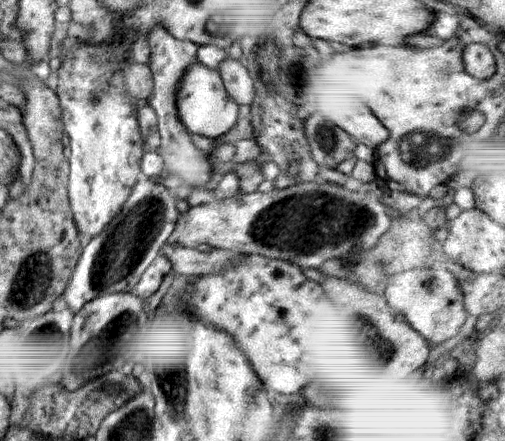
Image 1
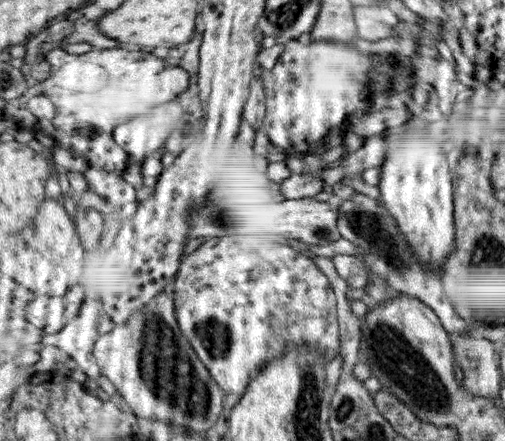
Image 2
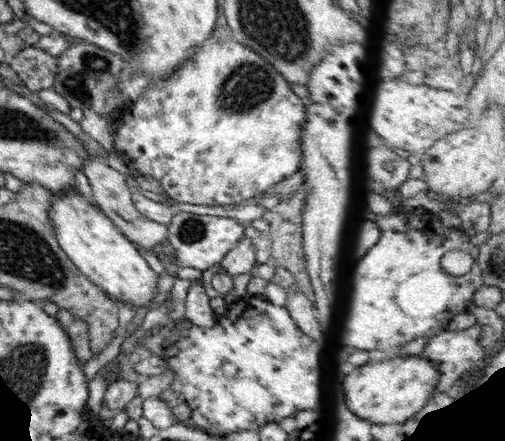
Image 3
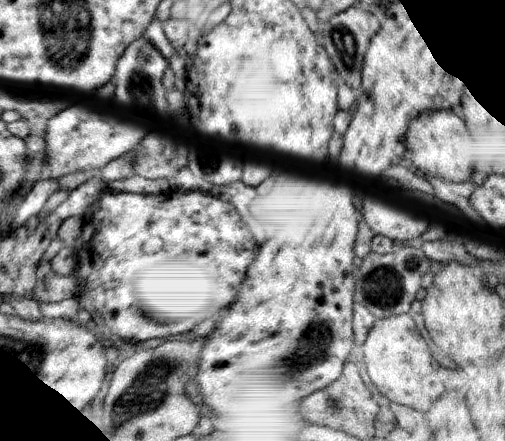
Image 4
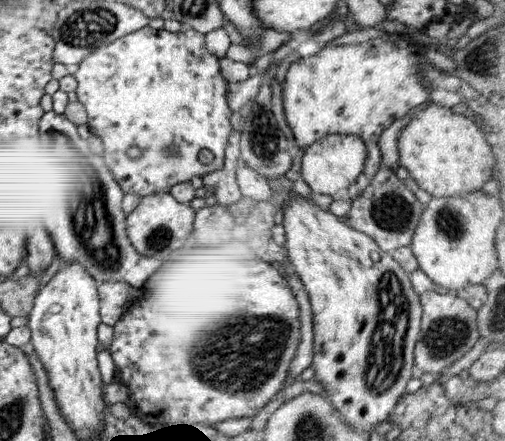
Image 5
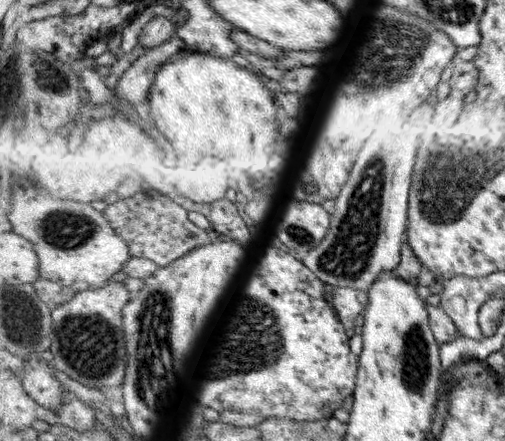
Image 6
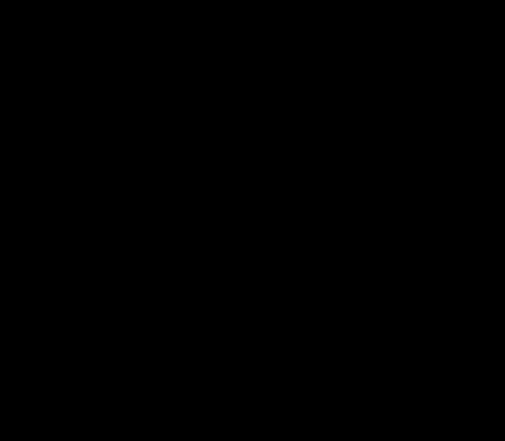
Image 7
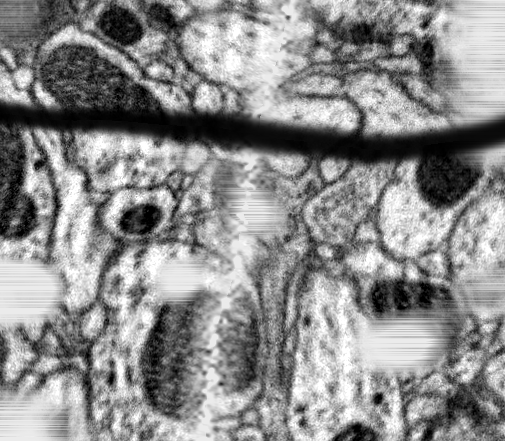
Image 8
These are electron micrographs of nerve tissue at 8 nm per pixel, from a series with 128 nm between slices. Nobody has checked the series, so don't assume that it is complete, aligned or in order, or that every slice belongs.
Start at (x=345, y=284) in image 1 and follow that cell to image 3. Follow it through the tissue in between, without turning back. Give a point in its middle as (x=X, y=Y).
(x=285, y=11)

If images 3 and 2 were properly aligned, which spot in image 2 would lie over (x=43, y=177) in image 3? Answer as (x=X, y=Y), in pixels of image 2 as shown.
(x=431, y=344)

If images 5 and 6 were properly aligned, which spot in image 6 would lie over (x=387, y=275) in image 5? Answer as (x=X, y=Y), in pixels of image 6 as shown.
(x=158, y=279)

